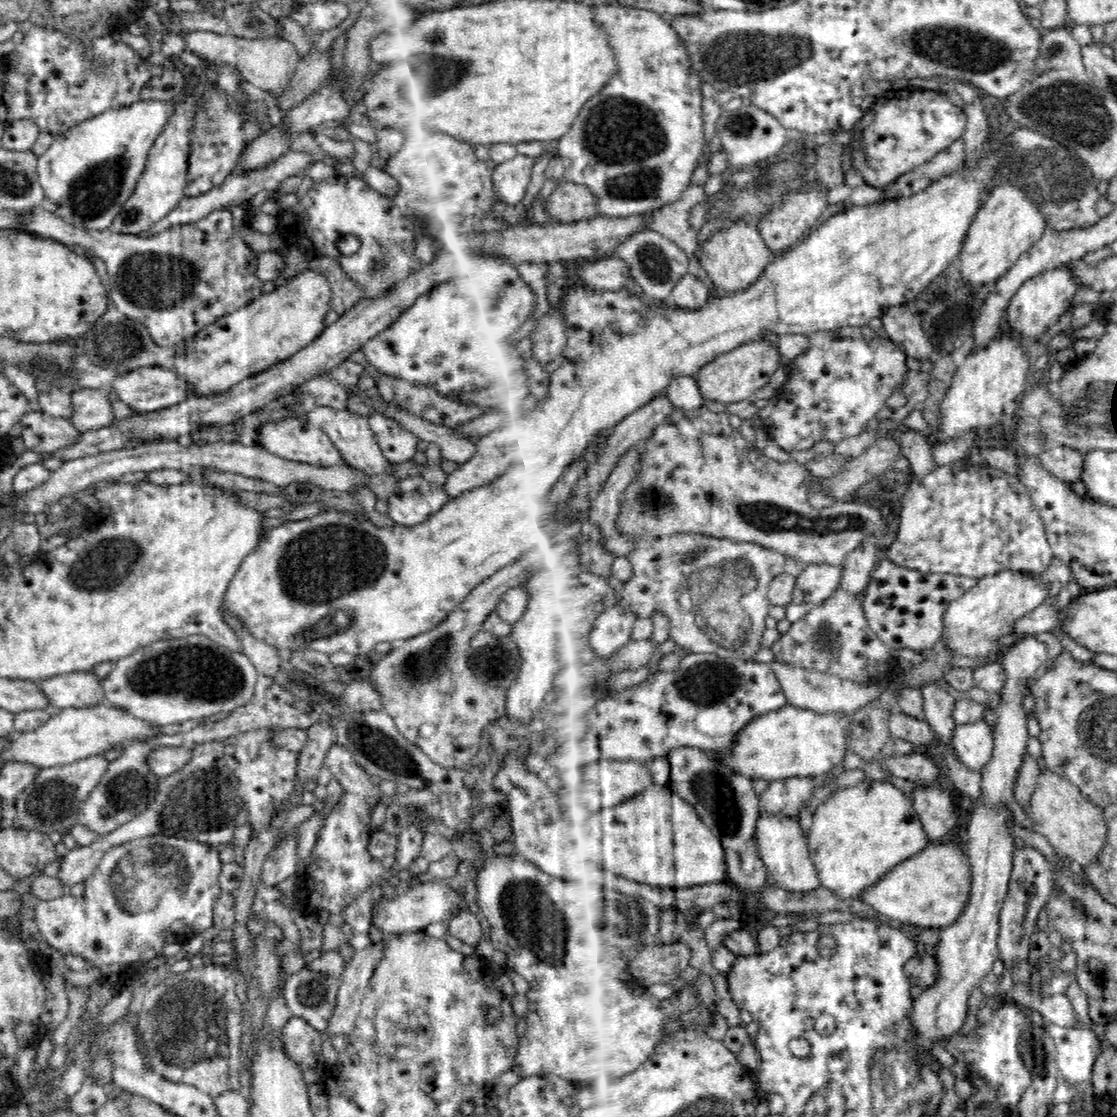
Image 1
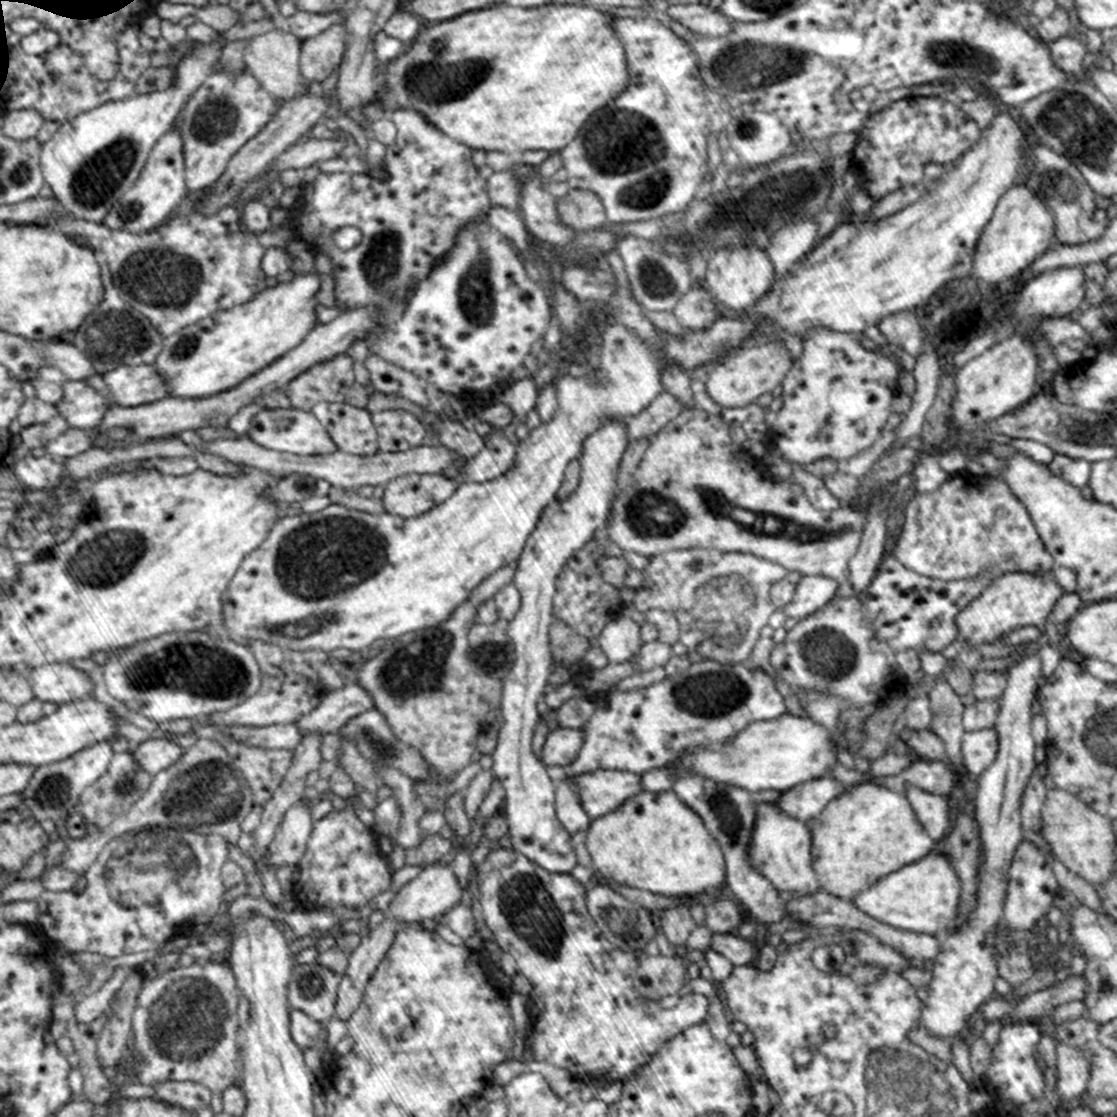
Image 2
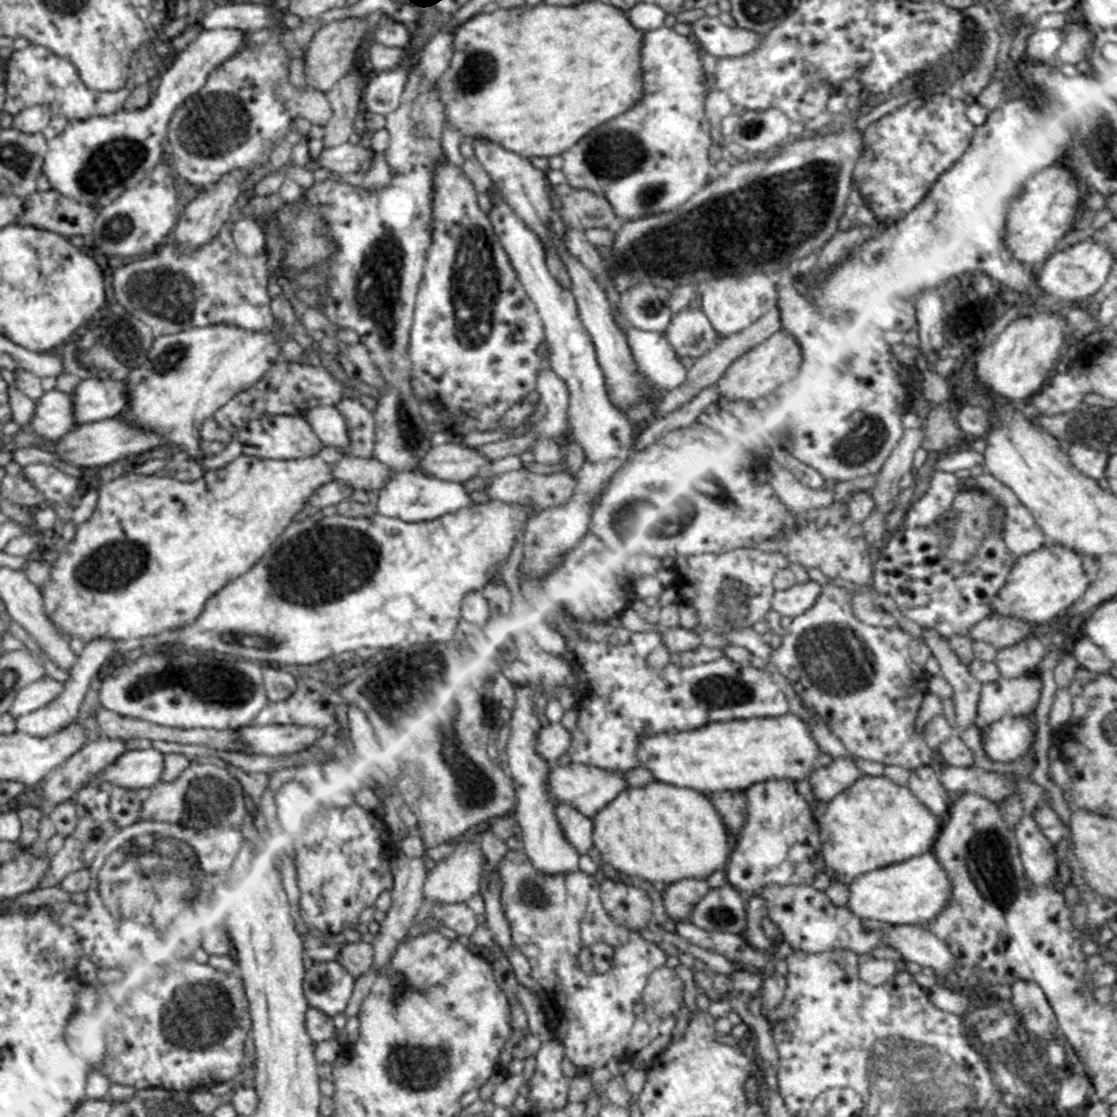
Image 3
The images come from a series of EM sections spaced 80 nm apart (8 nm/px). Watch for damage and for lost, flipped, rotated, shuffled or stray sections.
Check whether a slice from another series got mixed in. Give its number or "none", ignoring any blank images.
none

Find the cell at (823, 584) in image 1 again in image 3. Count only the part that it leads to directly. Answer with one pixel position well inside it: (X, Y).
(790, 603)

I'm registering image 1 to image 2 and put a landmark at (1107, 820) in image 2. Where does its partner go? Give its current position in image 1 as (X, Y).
(1105, 812)

